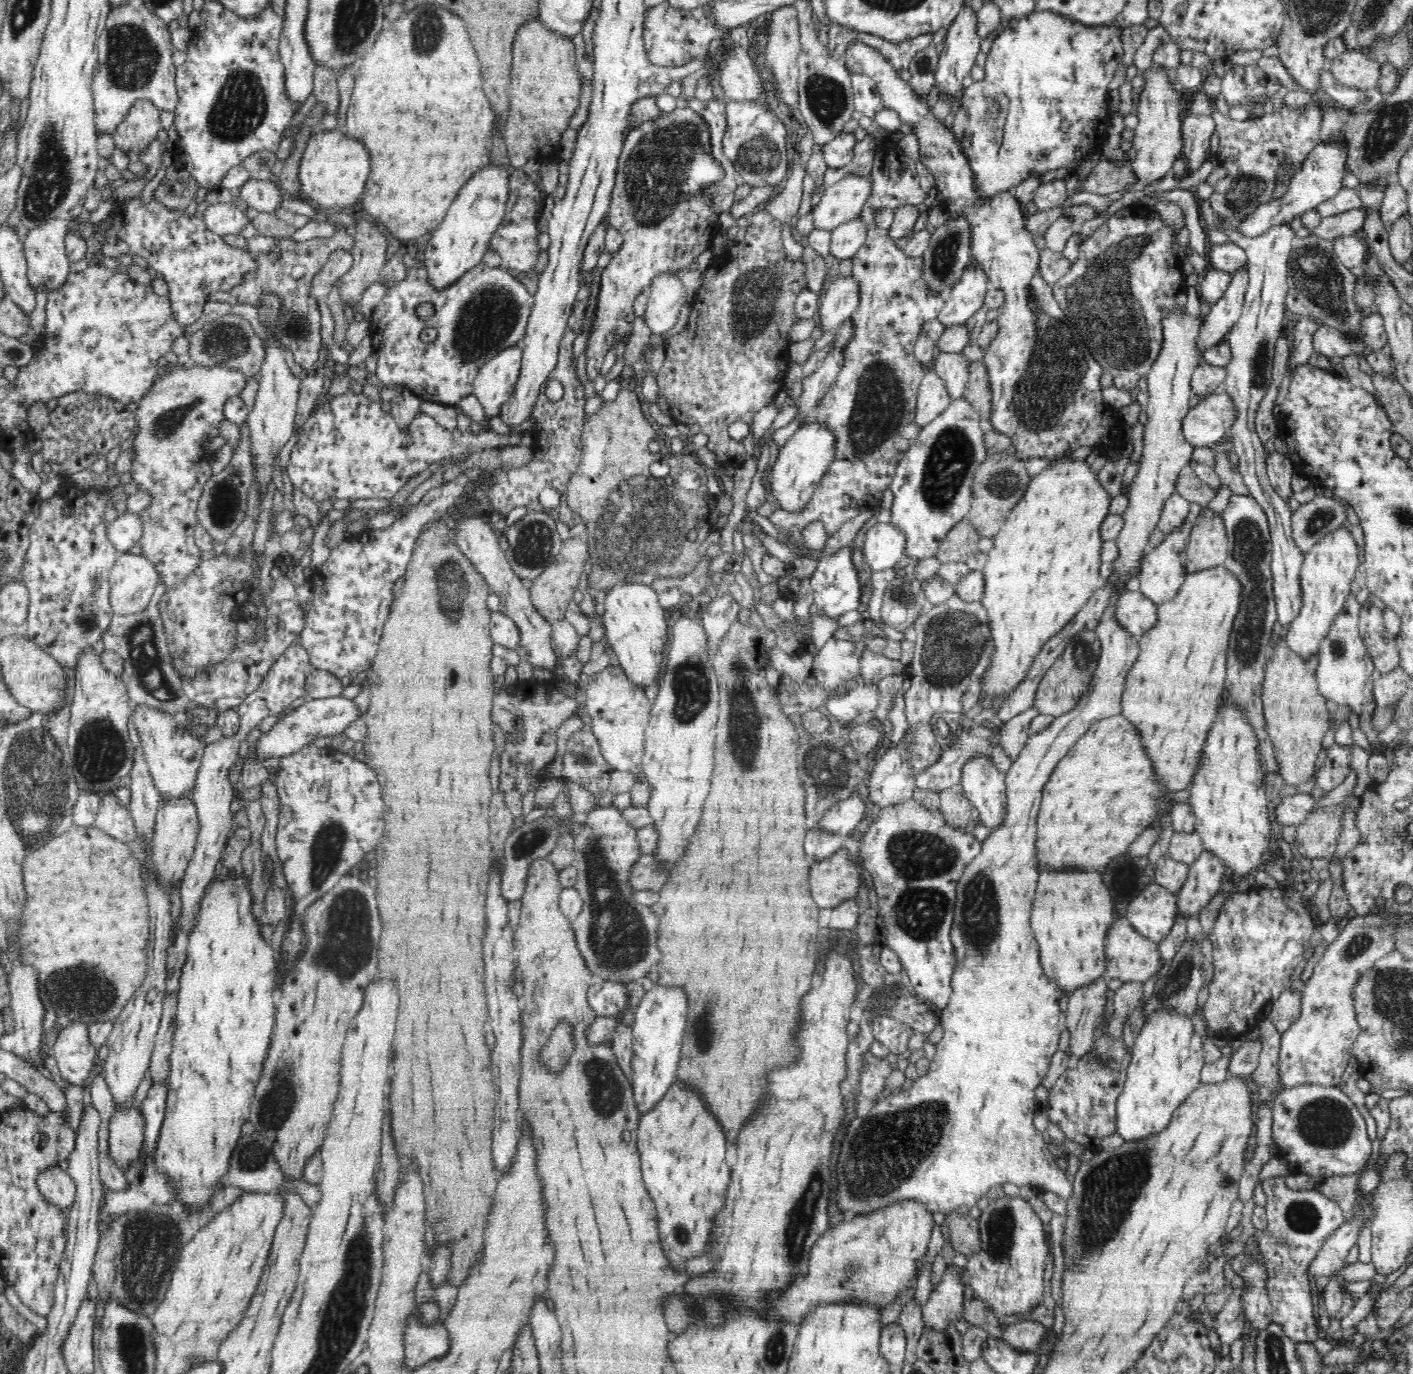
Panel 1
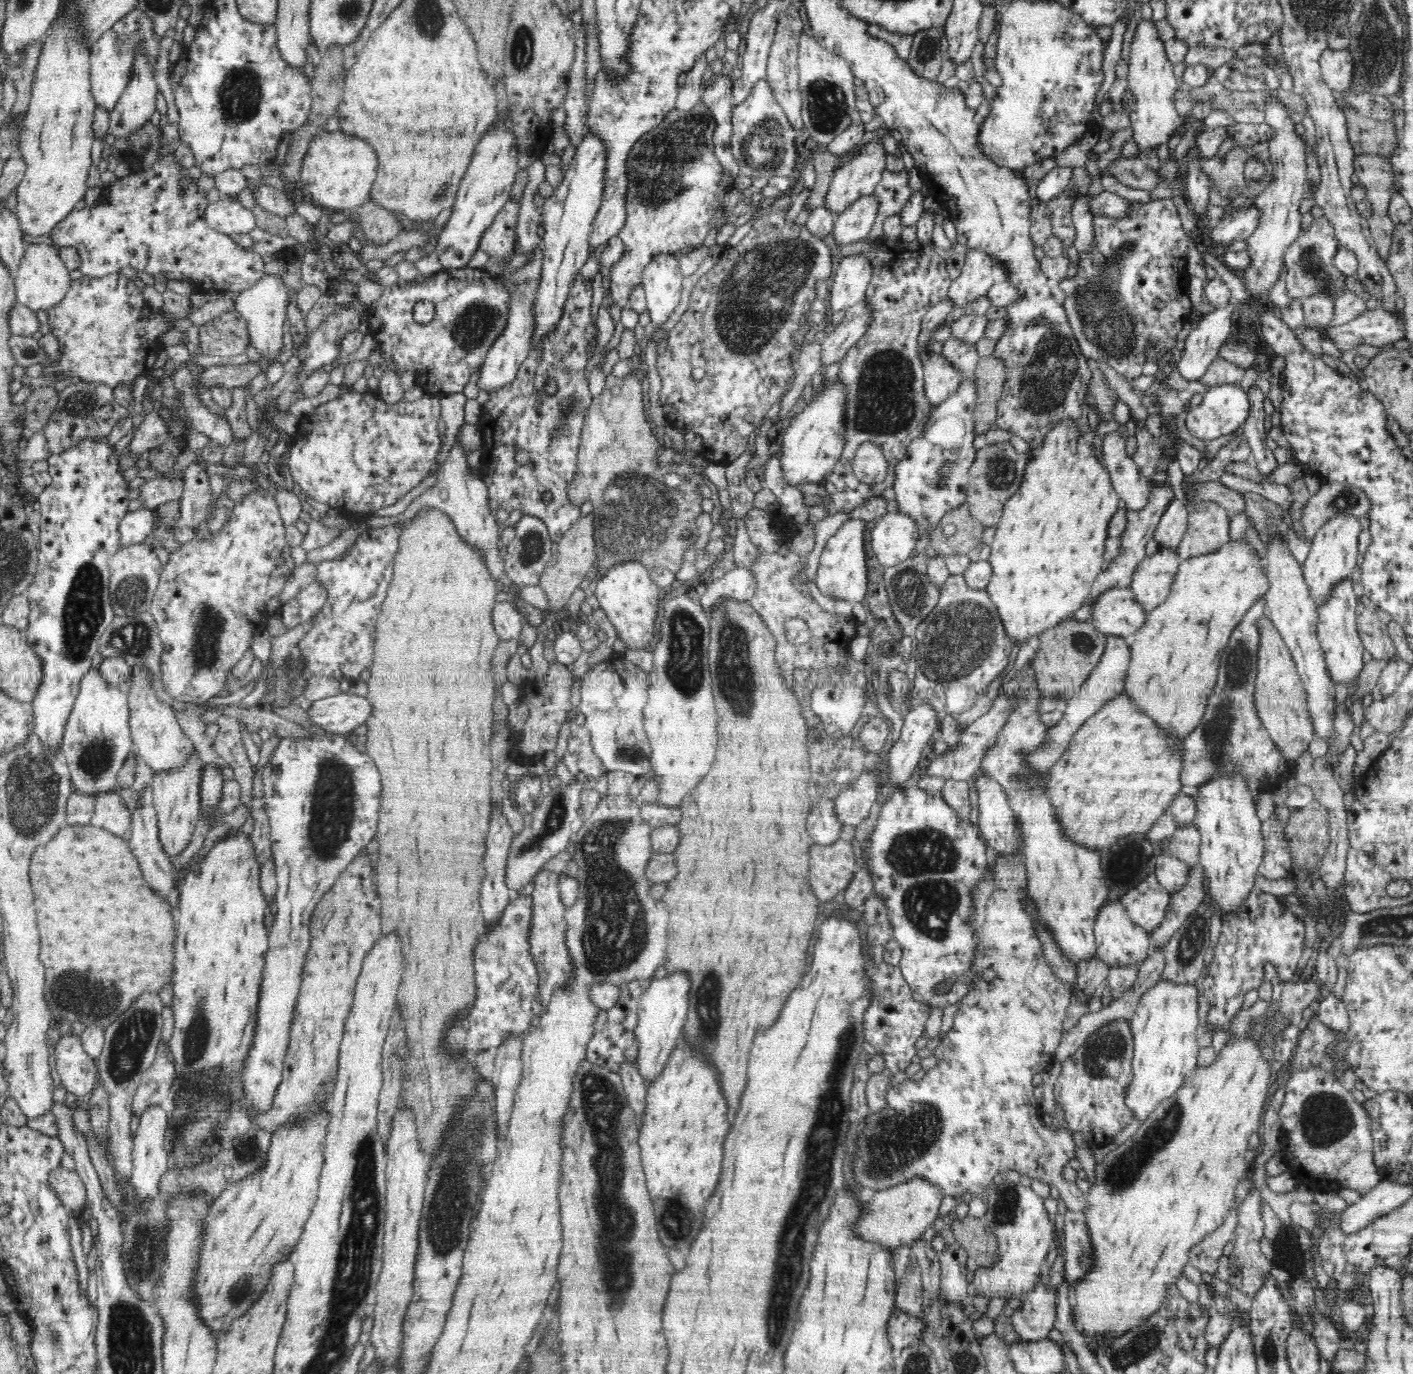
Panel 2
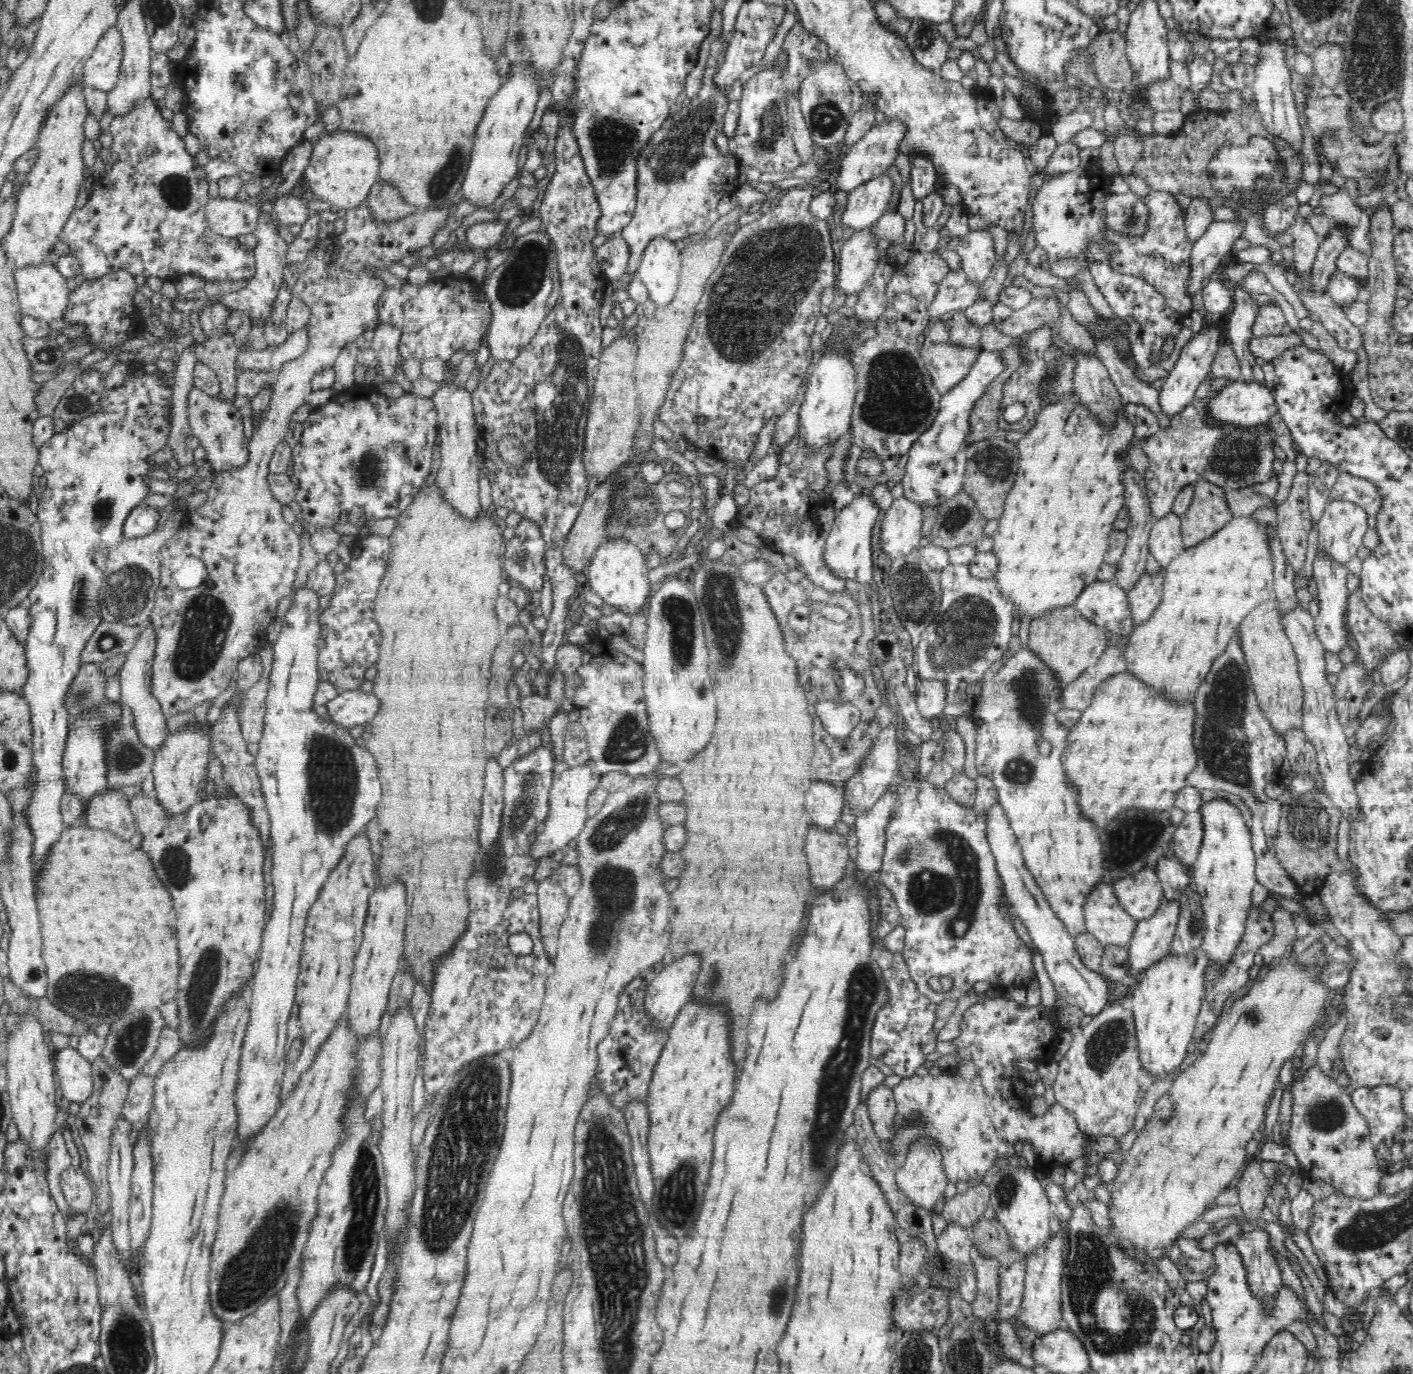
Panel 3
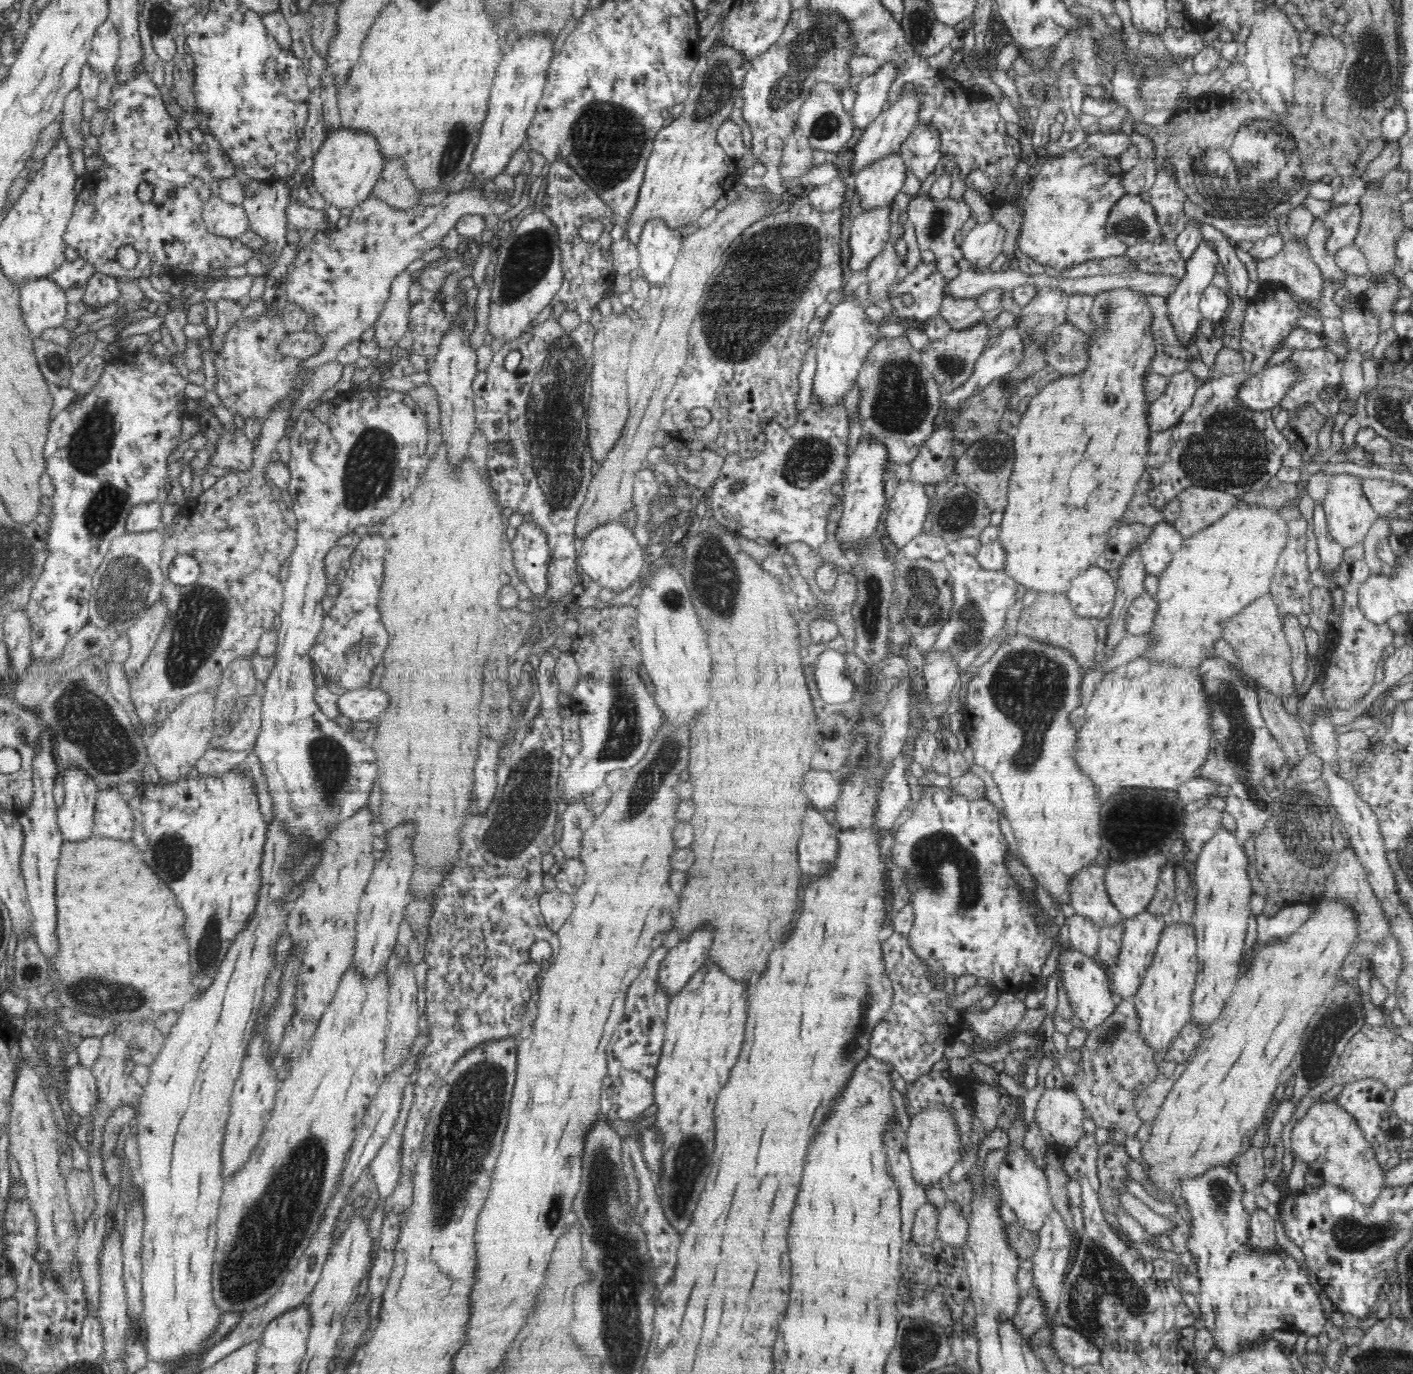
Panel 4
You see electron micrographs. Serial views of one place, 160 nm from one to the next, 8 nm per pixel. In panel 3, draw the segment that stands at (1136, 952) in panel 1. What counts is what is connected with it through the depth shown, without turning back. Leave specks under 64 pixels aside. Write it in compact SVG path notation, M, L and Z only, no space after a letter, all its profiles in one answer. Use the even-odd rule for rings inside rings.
M1100 881L1091 890L1084 906L1085 928L1106 945L1129 945L1137 921L1117 902L1113 885Z

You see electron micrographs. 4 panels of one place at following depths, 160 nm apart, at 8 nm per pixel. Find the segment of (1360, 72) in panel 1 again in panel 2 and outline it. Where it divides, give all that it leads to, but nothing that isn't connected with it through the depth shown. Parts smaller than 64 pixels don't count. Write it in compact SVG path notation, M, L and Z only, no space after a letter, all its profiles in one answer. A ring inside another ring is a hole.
M1326 49L1320 56L1320 71L1325 84L1340 93L1349 90L1354 78L1354 59L1346 49Z

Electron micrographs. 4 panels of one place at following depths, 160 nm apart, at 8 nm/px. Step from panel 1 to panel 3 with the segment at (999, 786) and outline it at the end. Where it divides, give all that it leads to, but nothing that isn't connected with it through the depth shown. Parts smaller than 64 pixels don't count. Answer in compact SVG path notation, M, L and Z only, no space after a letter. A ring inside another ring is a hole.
M998 802L987 810L986 819L988 844L994 855L998 874L1002 879L1007 902L1012 912L1017 914L1023 922L1037 950L1042 954L1044 968L1050 975L1056 992L1063 998L1065 1004L1080 1008L1086 1016L1096 1017L1105 1009L1106 1004L1110 1004L1108 995L1113 990L1112 984L1098 971L1088 969L1082 962L1072 935L1056 916L1044 898L1042 889L1026 868L1020 844L1011 828L1007 814Z

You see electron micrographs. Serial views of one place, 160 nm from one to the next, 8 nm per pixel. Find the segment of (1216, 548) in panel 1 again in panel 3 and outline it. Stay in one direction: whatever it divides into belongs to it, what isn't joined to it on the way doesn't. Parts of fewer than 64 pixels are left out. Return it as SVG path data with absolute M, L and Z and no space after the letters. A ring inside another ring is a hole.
M1204 477L1194 483L1193 499L1181 518L1182 539L1185 548L1194 548L1214 536L1234 514L1228 508L1225 491L1215 484L1210 484Z

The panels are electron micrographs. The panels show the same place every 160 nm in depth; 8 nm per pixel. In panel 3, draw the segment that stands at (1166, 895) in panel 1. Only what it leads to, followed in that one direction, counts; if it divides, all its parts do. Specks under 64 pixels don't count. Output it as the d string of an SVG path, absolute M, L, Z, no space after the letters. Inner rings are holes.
M1144 868L1134 876L1120 878L1113 883L1115 898L1134 920L1150 918L1162 902L1165 902L1163 887L1154 880L1156 871Z

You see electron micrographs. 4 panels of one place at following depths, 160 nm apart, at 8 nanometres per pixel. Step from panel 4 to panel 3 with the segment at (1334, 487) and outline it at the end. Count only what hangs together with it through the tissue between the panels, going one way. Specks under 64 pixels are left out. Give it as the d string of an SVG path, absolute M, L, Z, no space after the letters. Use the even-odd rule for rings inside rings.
M1332 499L1317 524L1318 549L1335 562L1346 565L1352 558L1363 554L1368 513L1354 501Z

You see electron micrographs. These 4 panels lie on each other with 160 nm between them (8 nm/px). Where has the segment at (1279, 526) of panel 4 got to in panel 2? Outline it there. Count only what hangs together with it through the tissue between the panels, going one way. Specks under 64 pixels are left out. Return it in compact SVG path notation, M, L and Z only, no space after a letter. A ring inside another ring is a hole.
M1230 540L1218 548L1216 552L1212 554L1204 554L1204 556L1194 556L1194 558L1188 558L1188 560L1180 559L1180 568L1178 568L1178 574L1174 576L1174 582L1170 589L1170 594L1166 597L1166 601L1160 604L1155 610L1148 613L1146 622L1142 625L1142 628L1135 632L1135 642L1130 645L1130 664L1125 682L1126 695L1130 696L1152 720L1156 720L1156 724L1160 724L1160 728L1166 728L1172 736L1176 736L1174 742L1182 742L1182 738L1186 738L1196 726L1198 722L1202 720L1203 712L1206 710L1206 702L1211 695L1210 690L1214 692L1214 686L1216 686L1216 680L1218 680L1218 669L1221 663L1221 654L1229 643L1229 638L1234 628L1238 624L1242 623L1244 616L1250 611L1250 608L1254 607L1265 596L1268 589L1270 589L1270 582L1267 578L1267 568L1265 559L1257 556L1257 551L1249 544L1248 541Z

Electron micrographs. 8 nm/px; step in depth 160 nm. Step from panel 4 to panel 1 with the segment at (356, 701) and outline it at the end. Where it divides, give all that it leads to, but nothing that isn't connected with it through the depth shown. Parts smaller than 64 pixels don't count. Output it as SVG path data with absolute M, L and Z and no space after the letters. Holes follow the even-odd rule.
M342 696L324 699L313 699L288 712L287 715L276 722L267 732L260 736L255 746L255 756L262 761L265 758L282 758L294 754L303 746L314 743L320 737L335 737L341 735L354 720L360 717L358 705Z

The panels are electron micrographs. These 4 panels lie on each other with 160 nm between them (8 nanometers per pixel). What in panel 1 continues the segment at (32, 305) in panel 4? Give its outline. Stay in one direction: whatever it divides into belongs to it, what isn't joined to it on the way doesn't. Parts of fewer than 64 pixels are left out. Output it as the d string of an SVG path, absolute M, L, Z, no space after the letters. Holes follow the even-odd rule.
M63 215L54 220L46 220L44 224L32 228L24 238L23 253L27 260L27 277L34 291L58 290L65 283L70 273L70 261L66 254L65 236L68 225L73 221L72 217Z

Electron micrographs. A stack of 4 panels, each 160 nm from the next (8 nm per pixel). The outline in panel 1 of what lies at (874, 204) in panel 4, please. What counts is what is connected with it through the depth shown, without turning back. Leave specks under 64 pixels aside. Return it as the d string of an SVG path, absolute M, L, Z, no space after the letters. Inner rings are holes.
M861 217L840 224L837 229L831 232L831 254L841 261L851 259L854 253L863 246L868 230L867 224L864 223L864 219Z

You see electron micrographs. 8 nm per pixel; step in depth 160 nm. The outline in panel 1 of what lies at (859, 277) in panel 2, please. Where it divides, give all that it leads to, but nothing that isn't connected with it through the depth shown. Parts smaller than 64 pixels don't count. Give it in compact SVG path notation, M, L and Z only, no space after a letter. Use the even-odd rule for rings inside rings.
M852 275L839 276L830 286L824 292L817 315L823 332L836 331L844 320L852 316L860 300L860 287Z

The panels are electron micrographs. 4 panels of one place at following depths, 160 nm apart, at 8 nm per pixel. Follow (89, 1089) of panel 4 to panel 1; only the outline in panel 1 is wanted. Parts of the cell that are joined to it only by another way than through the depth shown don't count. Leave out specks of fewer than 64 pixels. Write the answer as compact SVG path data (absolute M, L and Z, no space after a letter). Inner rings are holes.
M85 1019L72 1021L58 1033L56 1044L51 1049L62 1079L70 1085L88 1085L93 1076L92 1066L98 1052L90 1043L88 1027Z

